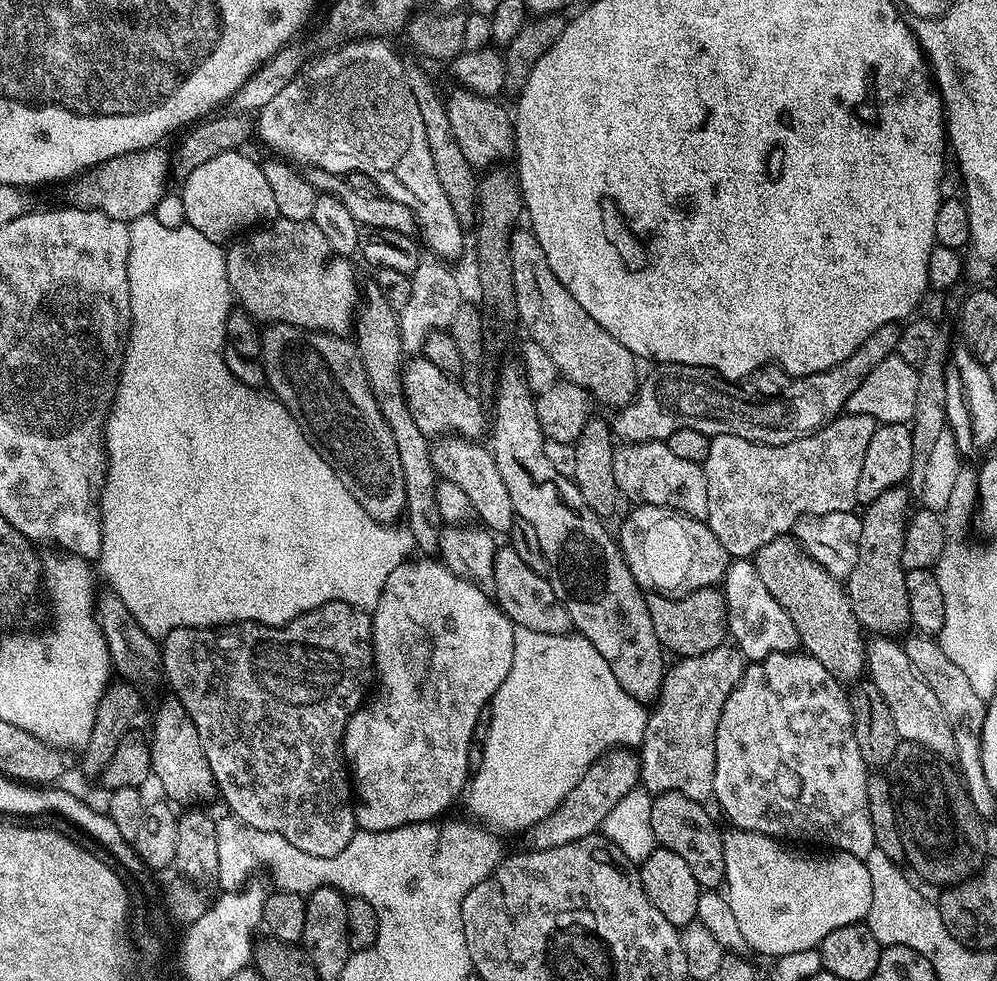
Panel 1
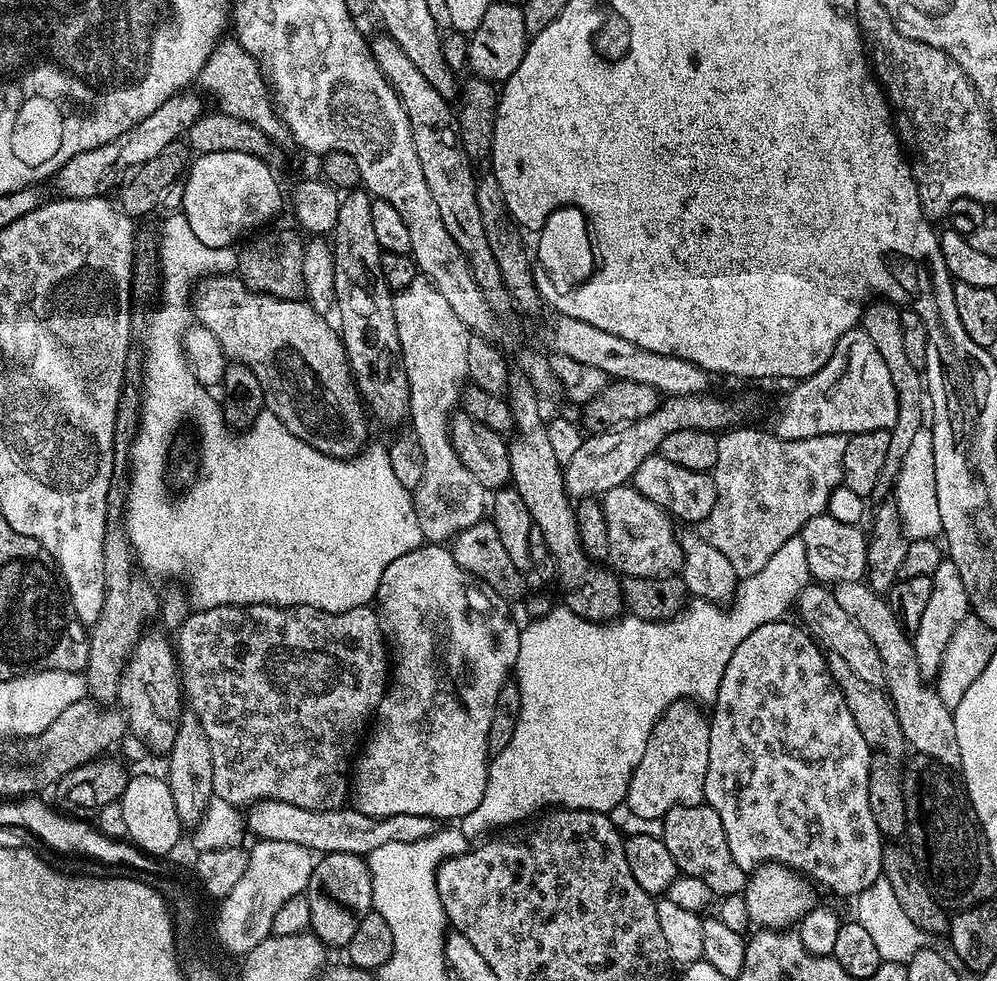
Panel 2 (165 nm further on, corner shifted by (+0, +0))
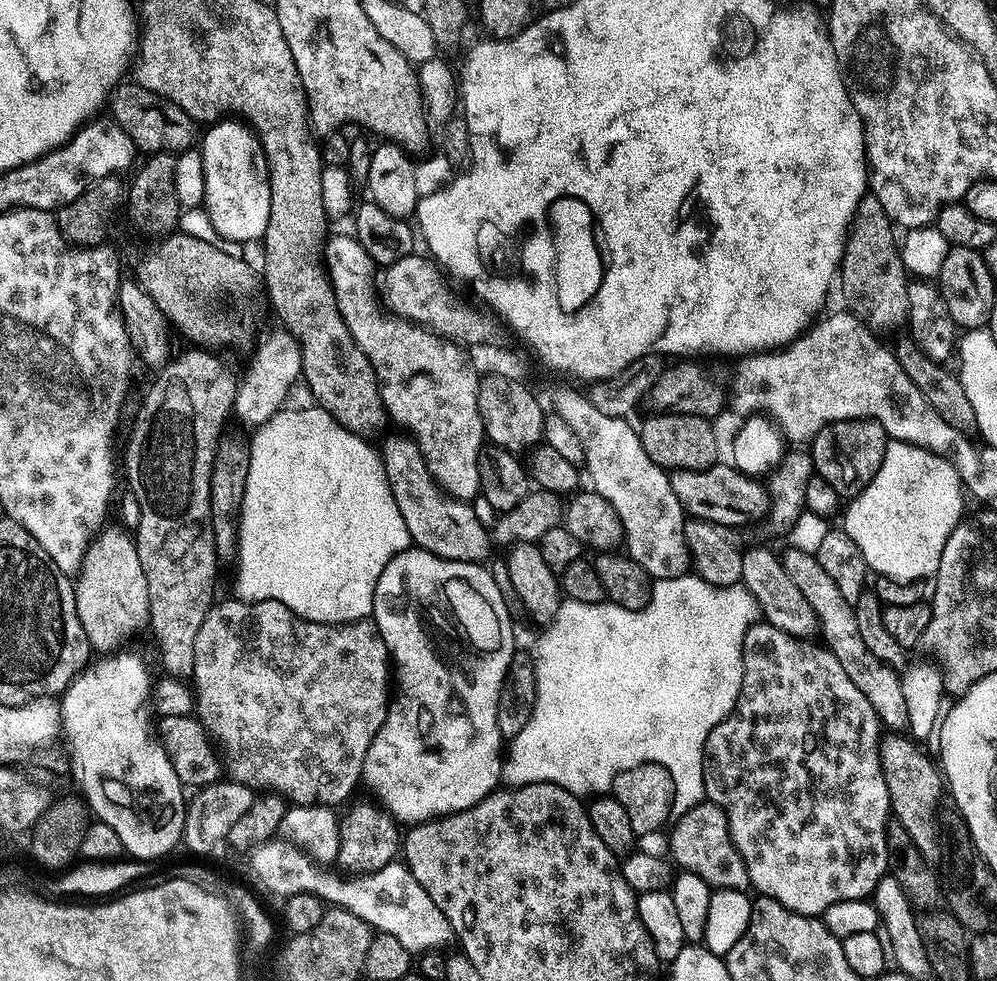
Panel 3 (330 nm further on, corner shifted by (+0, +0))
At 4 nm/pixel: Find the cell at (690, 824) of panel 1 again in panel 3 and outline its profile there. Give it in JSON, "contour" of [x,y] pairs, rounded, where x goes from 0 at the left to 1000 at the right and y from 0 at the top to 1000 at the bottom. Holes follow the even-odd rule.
{"contour":[[[700,819],[692,826],[681,829],[677,836],[673,841],[674,852],[672,848],[668,856],[668,864],[679,886],[700,892],[714,907],[727,905],[747,910],[751,908],[748,879],[732,854],[730,835],[720,821]]]}

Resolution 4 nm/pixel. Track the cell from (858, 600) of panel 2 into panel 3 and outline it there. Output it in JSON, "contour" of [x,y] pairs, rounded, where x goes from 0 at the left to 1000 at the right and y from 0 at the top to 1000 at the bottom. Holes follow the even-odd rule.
{"contour":[[[790,559],[784,567],[784,574],[788,585],[792,585],[792,593],[804,601],[808,614],[818,626],[821,641],[826,644],[828,660],[831,665],[845,675],[845,683],[853,687],[853,695],[869,707],[873,720],[877,720],[880,730],[883,731],[884,739],[896,747],[903,748],[910,743],[911,725],[909,724],[909,712],[905,712],[905,695],[903,694],[904,686],[892,677],[886,677],[869,661],[869,654],[859,641],[859,622],[856,613],[845,610],[845,601],[837,597],[837,589],[824,581],[824,577],[818,571],[817,566]]]}

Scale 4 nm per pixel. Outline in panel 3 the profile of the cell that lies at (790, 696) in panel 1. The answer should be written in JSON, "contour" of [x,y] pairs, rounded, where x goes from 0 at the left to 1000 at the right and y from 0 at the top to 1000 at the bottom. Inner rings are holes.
{"contour":[[[759,634],[750,641],[746,651],[746,686],[744,687],[744,703],[738,713],[738,721],[708,752],[706,761],[706,809],[713,819],[720,821],[728,830],[732,842],[732,854],[744,871],[750,888],[750,899],[763,913],[774,913],[793,930],[805,934],[825,935],[826,929],[837,919],[850,917],[866,917],[878,910],[881,899],[893,885],[891,876],[891,854],[889,845],[893,835],[893,809],[889,805],[889,793],[885,789],[883,776],[883,751],[885,739],[877,720],[853,695],[853,687],[845,683],[845,675],[837,671],[829,660],[822,661],[810,650],[793,648],[788,642],[780,642],[780,638],[769,634]]]}

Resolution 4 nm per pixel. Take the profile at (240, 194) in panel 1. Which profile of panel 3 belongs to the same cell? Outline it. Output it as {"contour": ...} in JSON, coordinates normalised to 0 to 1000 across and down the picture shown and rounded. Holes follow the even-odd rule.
{"contour":[[[213,128],[209,136],[204,136],[203,146],[200,148],[199,154],[202,159],[203,169],[205,170],[206,179],[206,198],[204,205],[204,213],[211,222],[213,235],[219,242],[223,242],[233,247],[251,247],[253,245],[260,246],[264,244],[266,234],[268,234],[269,224],[271,222],[271,186],[269,185],[269,166],[265,160],[264,155],[261,154],[261,144],[257,142],[256,138],[248,137],[249,139],[221,139],[220,129]]]}

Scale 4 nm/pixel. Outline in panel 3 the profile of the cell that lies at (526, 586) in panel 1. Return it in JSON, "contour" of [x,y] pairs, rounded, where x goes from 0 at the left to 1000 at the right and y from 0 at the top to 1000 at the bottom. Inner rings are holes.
{"contour":[[[393,444],[386,451],[383,468],[389,494],[395,504],[395,512],[399,512],[399,520],[403,524],[403,532],[407,532],[413,555],[448,571],[472,575],[488,572],[494,566],[495,551],[490,539],[479,532],[476,517],[444,505],[421,466],[416,450],[405,444]]]}

